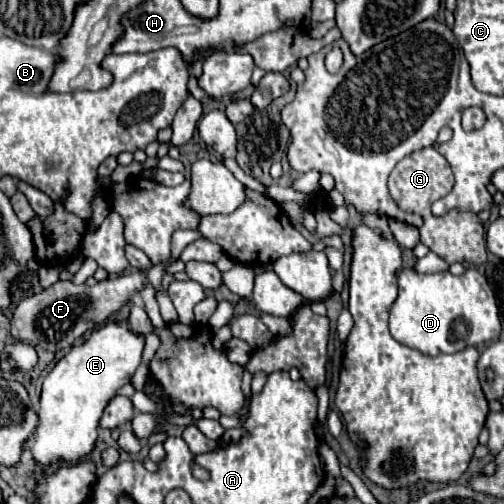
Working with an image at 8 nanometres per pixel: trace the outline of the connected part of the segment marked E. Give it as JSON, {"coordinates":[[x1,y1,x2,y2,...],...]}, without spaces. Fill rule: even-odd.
{"coordinates":[[108,321,96,327,90,337,64,355,46,375,40,395,40,413,34,433,26,439,24,451,42,467,80,463,92,453,98,439,98,423,108,401,116,391,130,383,130,377,142,363,144,337,132,335,126,321]]}

